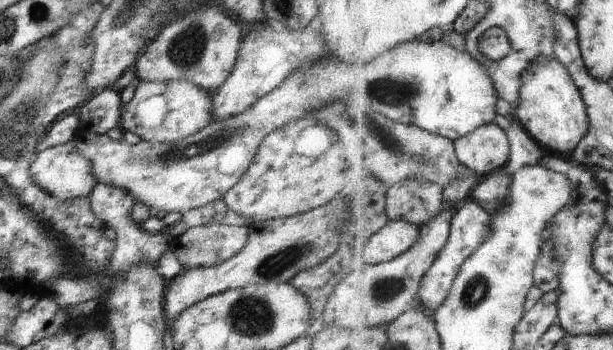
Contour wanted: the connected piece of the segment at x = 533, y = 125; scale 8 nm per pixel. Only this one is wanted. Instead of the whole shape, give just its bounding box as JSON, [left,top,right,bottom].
[514,60,591,158]

